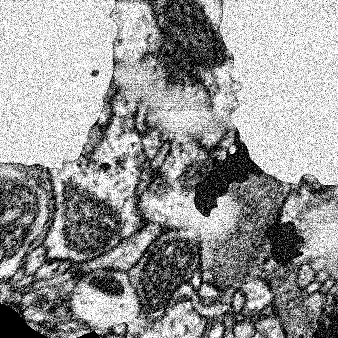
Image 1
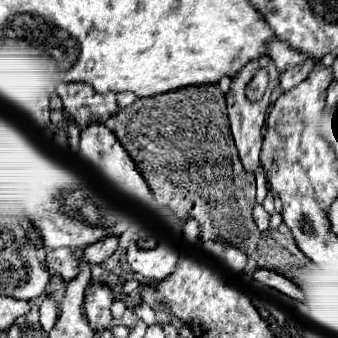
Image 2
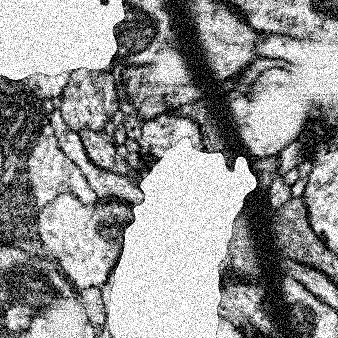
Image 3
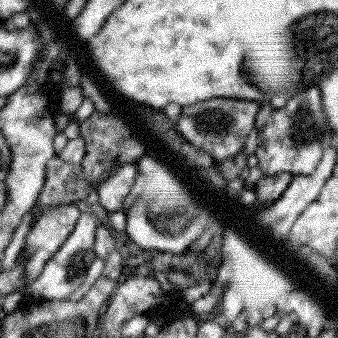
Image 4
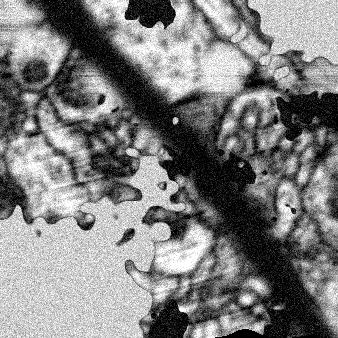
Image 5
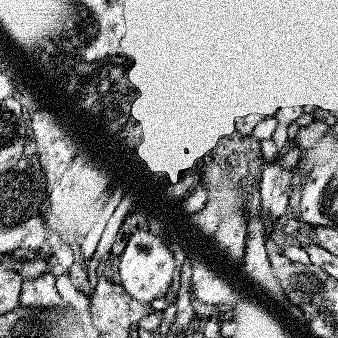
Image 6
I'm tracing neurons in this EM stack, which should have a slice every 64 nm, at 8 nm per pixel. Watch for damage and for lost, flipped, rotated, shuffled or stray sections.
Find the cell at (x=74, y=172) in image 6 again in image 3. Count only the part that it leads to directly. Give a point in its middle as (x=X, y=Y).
(x=51, y=174)

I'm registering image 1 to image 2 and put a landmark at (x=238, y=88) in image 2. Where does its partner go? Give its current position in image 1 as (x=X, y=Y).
(x=309, y=187)

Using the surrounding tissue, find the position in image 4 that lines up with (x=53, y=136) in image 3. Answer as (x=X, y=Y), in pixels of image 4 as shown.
(x=327, y=178)

